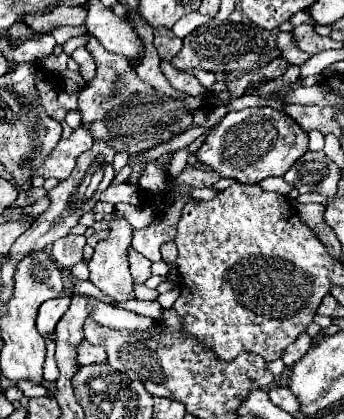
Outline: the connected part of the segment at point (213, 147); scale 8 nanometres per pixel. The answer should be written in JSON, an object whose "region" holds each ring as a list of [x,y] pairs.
{"region":[[[252,107],[230,111],[210,131],[204,145],[196,151],[196,157],[220,177],[230,177],[244,185],[256,185],[266,177],[284,175],[306,151],[308,135],[290,115],[284,115],[284,111],[276,111],[272,107]]]}

